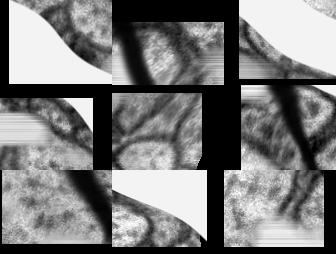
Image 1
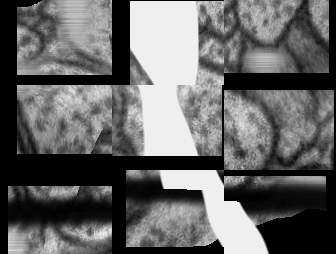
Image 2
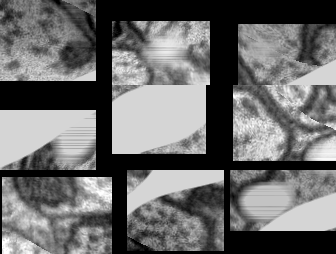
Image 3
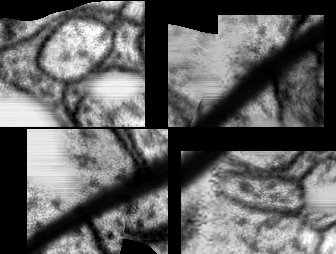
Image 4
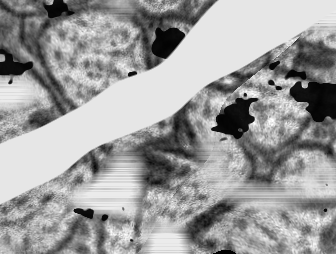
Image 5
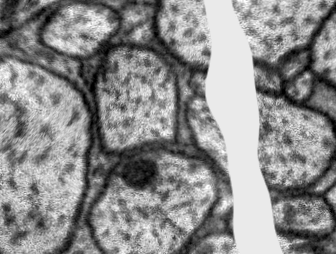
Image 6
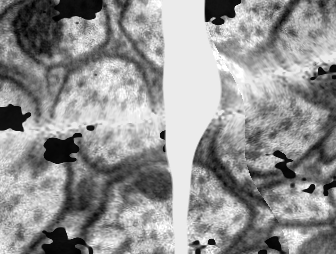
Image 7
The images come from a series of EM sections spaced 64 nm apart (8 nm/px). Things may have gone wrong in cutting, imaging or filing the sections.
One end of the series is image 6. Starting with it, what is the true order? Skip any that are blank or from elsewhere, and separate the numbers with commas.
6, 4, 2, 1, 5, 7, 3

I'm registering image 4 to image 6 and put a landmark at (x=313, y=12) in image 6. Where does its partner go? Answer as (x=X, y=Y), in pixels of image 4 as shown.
(x=285, y=21)

